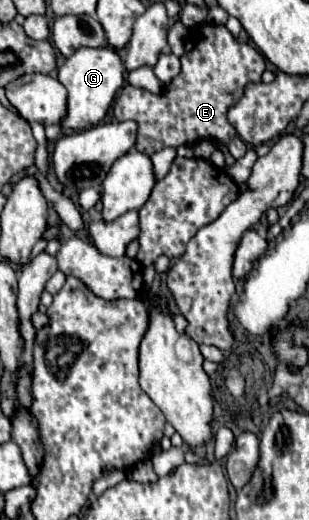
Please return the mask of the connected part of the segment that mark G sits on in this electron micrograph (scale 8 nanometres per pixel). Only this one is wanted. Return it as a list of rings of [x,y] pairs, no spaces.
[[[80,47],[58,69],[58,81],[68,91],[68,113],[66,119],[62,121],[62,127],[80,131],[98,125],[106,117],[116,97],[116,91],[124,85],[124,63],[112,47],[100,47],[100,49]]]

